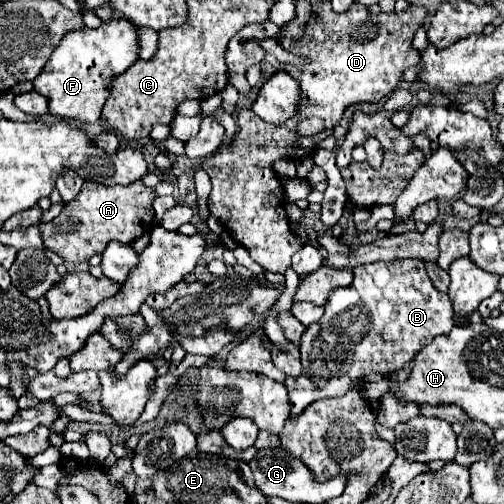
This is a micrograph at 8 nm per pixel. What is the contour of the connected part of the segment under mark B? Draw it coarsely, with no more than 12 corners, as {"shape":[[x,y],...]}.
{"shape":[[421,259],[353,269],[303,333],[291,417],[453,327]]}

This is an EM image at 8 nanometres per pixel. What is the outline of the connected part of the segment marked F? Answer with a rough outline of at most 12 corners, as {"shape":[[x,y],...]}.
{"shape":[[137,27],[67,33],[33,81],[49,113],[95,123],[139,59]]}

